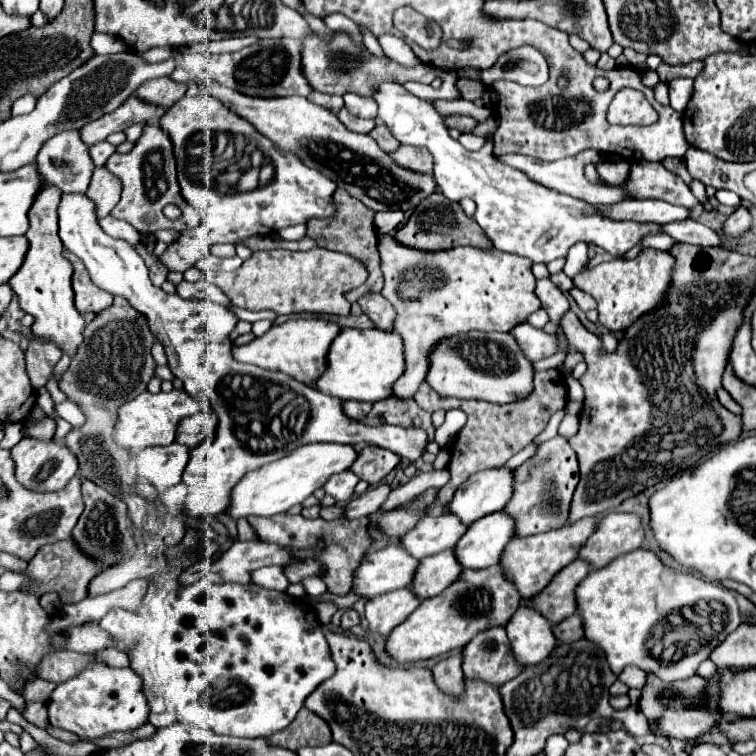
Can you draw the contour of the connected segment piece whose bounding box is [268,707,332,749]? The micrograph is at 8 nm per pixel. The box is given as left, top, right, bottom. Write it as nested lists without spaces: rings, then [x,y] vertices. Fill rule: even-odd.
[[[306,707],[298,711],[290,727],[268,737],[270,745],[286,747],[286,749],[300,749],[304,745],[324,745],[330,741],[332,741],[332,733],[328,723],[324,719],[318,719],[318,715],[314,715]]]

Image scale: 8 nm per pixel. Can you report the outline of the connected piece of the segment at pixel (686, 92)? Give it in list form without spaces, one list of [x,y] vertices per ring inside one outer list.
[[[678,77],[668,83],[670,107],[674,107],[678,113],[682,113],[686,109],[686,103],[692,97],[692,85],[694,85],[694,79],[686,79],[686,77]]]

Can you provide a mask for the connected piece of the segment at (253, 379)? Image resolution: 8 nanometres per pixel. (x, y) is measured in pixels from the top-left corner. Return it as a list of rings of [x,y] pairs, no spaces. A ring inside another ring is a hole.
[[[84,193],[62,195],[58,225],[64,247],[84,261],[92,283],[112,295],[126,297],[134,309],[148,317],[152,333],[158,335],[158,341],[164,345],[172,375],[184,383],[190,397],[212,403],[214,413],[218,413],[216,439],[192,449],[182,481],[156,497],[168,509],[176,507],[192,517],[224,513],[232,505],[230,493],[234,485],[246,473],[282,459],[296,447],[308,443],[356,445],[366,441],[390,449],[410,461],[420,459],[426,451],[424,429],[404,429],[396,425],[366,427],[362,421],[350,419],[344,413],[340,399],[324,395],[286,373],[238,363],[232,357],[232,345],[228,341],[228,333],[238,319],[230,315],[226,307],[216,303],[186,301],[176,293],[166,295],[162,289],[154,287],[148,279],[144,259],[130,243],[114,239],[102,231],[94,213],[94,201]]]

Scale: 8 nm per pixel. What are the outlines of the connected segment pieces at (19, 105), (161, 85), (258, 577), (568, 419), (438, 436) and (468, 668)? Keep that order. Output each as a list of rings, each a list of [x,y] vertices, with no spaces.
[[[24,95],[24,97],[20,97],[16,103],[14,103],[14,107],[12,107],[12,111],[20,111],[20,113],[30,113],[32,109],[36,107],[36,97],[32,97],[32,95]]]
[[[170,77],[162,79],[150,79],[150,83],[142,83],[142,87],[136,91],[136,95],[148,103],[170,107],[178,99],[182,99],[186,93],[186,83],[174,83]]]
[[[262,567],[258,571],[254,571],[252,581],[260,587],[266,589],[276,589],[276,591],[286,591],[290,581],[284,575],[284,567]]]
[[[566,415],[564,417],[564,421],[560,423],[560,429],[558,429],[558,433],[562,435],[562,437],[566,437],[566,439],[570,439],[576,431],[578,431],[578,417],[576,415]]]
[[[452,409],[446,413],[444,423],[435,431],[434,440],[440,448],[445,448],[449,437],[457,434],[467,421],[466,414],[460,409]]]
[[[490,627],[478,633],[462,653],[462,669],[466,677],[478,677],[502,685],[522,671],[522,663],[514,659],[514,653],[510,653],[510,641],[504,627]]]

